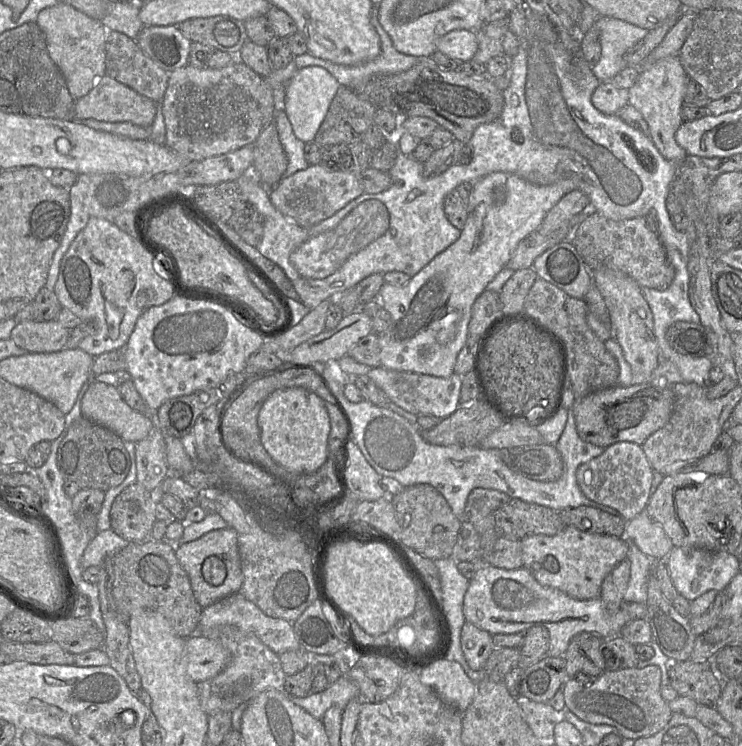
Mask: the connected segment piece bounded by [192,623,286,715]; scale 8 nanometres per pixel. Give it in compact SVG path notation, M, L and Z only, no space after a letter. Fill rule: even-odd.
M198 623L196 632L192 635L202 635L218 641L229 652L229 663L218 675L197 683L200 704L207 715L232 712L268 689L283 691L286 675L282 670L279 655L264 645L252 632L244 631L235 625L200 627Z

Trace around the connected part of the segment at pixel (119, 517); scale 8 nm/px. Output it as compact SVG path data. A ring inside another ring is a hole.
M137 482L129 485L112 503L110 510L111 529L118 536L131 543L140 543L143 540L155 540L150 538L150 532L157 520L155 517L156 501L158 501L158 493L150 493Z

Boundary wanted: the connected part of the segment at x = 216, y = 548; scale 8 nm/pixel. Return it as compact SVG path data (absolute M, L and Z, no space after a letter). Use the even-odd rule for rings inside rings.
M231 527L210 531L200 538L187 543L170 542L174 544L175 556L188 575L195 600L202 607L207 606L238 593L243 583L241 559L238 550L238 533Z

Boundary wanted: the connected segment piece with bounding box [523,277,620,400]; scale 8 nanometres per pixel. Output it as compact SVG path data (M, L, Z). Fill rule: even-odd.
M537 277L526 296L523 310L538 319L564 344L567 350L568 378L576 400L618 384L618 362L589 326L588 306L584 299L571 297L550 282Z

